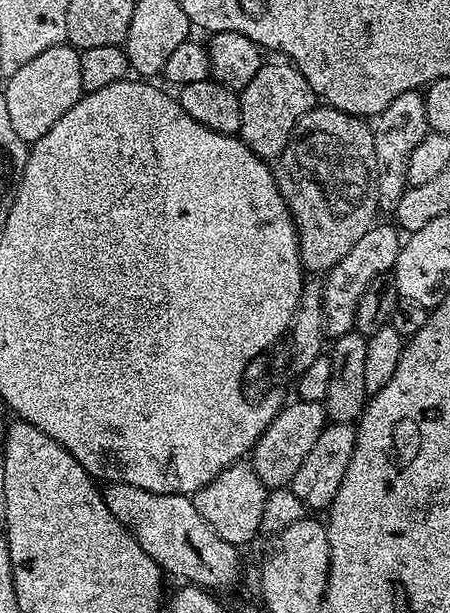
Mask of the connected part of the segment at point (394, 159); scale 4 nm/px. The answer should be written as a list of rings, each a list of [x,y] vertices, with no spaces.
[[[420,91],[408,92],[407,94],[399,94],[399,98],[395,98],[395,102],[391,102],[391,106],[387,106],[387,110],[383,110],[372,121],[373,141],[375,142],[375,170],[377,171],[377,207],[382,213],[392,213],[397,207],[397,203],[403,198],[406,189],[410,187],[407,178],[407,166],[409,165],[409,156],[415,150],[415,146],[419,146],[419,142],[423,142],[423,138],[429,135],[431,129],[427,122],[427,106],[425,105],[424,95]]]

